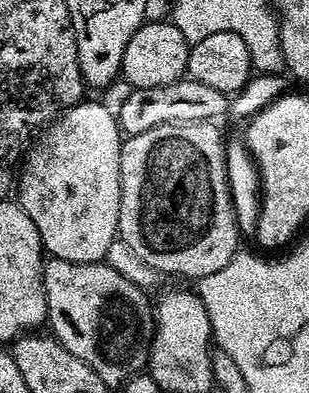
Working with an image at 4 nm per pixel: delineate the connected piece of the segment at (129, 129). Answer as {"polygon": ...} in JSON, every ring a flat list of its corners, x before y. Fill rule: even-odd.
{"polygon":[[186,76,179,82,172,82,159,88,130,89,127,100,117,113,117,125,126,135,147,132,147,128,159,128,171,122,208,122,220,119,220,114,230,109,230,99,207,84,194,82]]}

